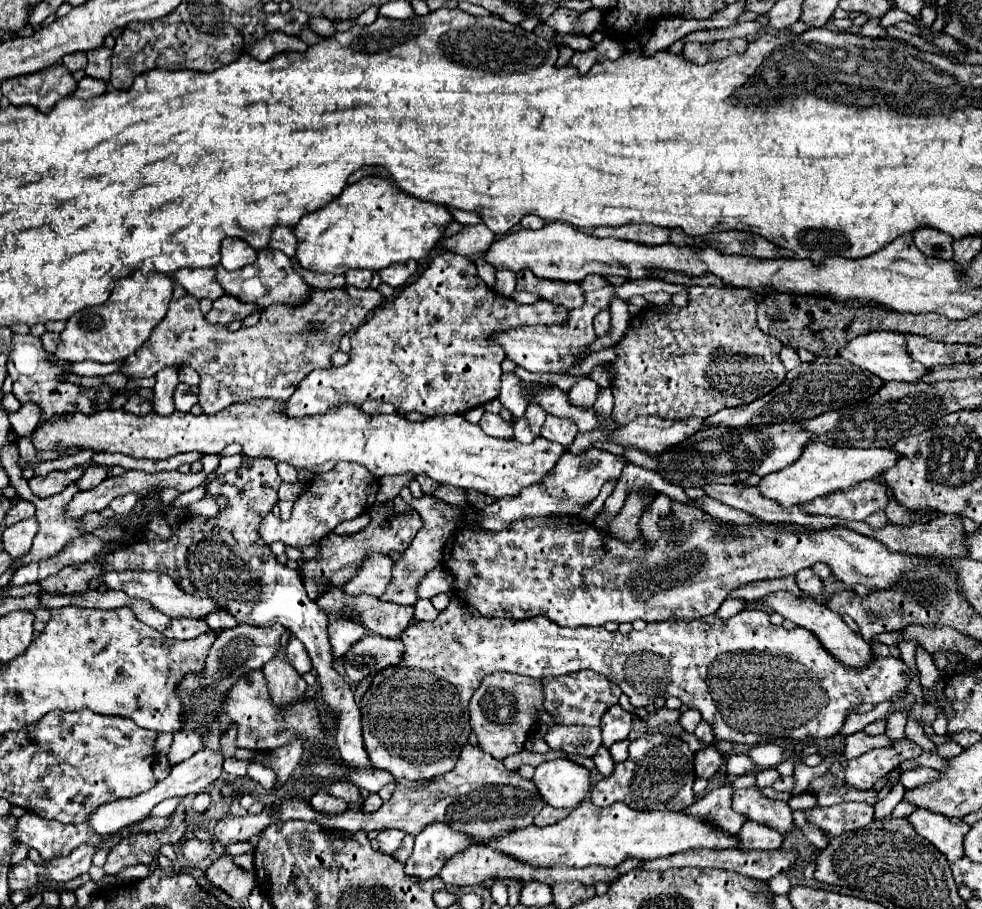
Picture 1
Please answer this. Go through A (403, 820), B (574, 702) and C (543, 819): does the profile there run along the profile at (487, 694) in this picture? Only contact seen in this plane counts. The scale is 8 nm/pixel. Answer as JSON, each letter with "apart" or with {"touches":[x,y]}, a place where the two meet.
{"A":{"touches":[489,754]},"B":{"touches":[543,694]},"C":"apart"}

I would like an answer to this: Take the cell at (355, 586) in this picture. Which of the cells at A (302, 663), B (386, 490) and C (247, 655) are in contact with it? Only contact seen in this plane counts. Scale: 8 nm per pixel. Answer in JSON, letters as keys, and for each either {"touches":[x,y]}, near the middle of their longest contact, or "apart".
{"A":"apart","B":"apart","C":"apart"}

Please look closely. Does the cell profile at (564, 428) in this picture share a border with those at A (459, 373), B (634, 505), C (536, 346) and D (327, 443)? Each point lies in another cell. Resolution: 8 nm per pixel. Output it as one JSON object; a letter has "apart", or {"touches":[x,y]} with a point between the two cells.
{"A":"apart","B":"apart","C":"apart","D":{"touches":[551,440]}}

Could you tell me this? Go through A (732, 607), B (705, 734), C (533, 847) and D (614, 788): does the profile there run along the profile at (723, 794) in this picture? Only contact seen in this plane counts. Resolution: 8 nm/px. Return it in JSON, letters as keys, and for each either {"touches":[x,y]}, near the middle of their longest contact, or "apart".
{"A":"apart","B":"apart","C":{"touches":[710,821]},"D":{"touches":[691,804]}}

